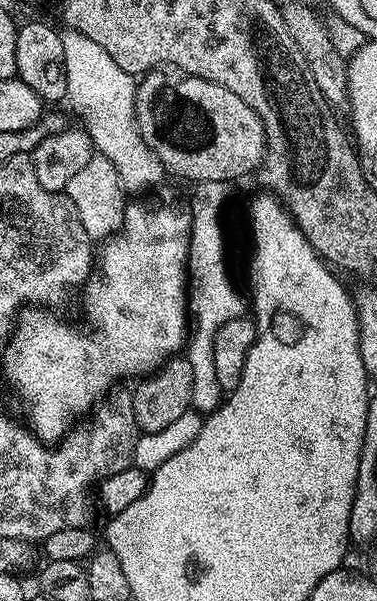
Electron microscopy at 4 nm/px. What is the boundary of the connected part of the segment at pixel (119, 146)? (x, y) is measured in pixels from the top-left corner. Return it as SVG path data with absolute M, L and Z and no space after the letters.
M67 28L62 33L64 43L64 63L68 87L66 97L78 108L86 119L84 128L89 133L95 150L106 157L116 167L116 175L120 179L123 190L130 195L145 194L147 189L156 187L167 176L166 168L160 159L150 150L148 143L140 135L138 125L134 122L134 91L136 81L128 71L118 66L112 55L100 47L100 43L92 43L88 35L77 33Z

